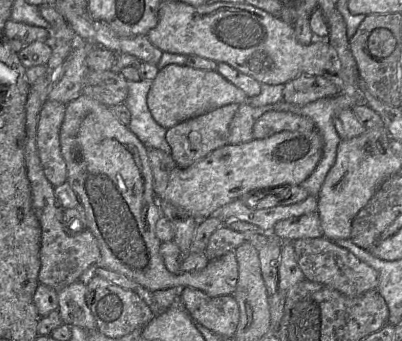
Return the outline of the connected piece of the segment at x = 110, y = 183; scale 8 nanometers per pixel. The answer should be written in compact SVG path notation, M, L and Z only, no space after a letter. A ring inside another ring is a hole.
M84 93L68 103L60 129L60 146L67 166L67 182L79 198L80 205L86 213L88 228L97 239L100 265L124 274L151 292L174 287L191 287L211 297L233 295L238 283L238 263L234 251L210 260L207 266L198 272L173 274L166 268L160 255L162 242L155 233L156 223L163 214L153 188L153 174L147 148L128 126L114 116L108 106Z

